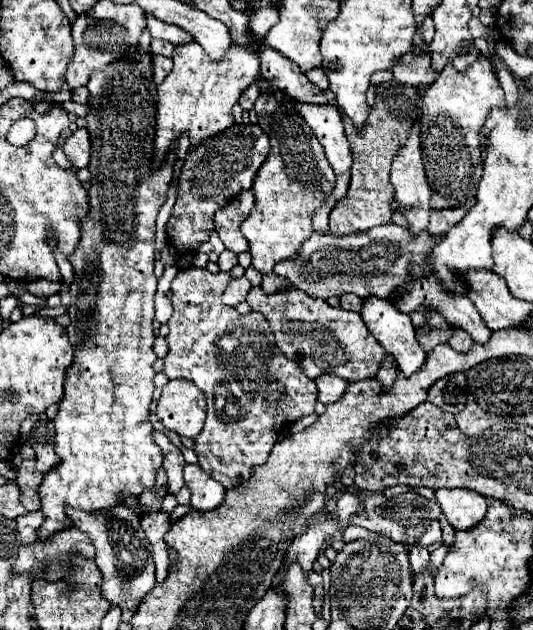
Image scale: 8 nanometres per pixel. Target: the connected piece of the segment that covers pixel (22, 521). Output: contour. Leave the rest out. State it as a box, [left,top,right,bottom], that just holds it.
[16,511,44,545]

